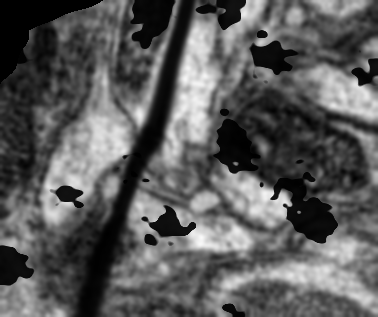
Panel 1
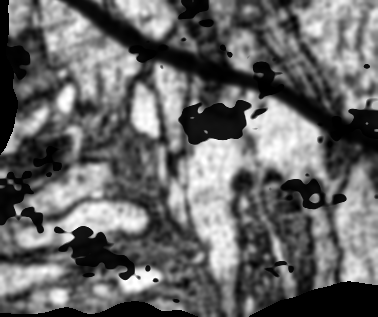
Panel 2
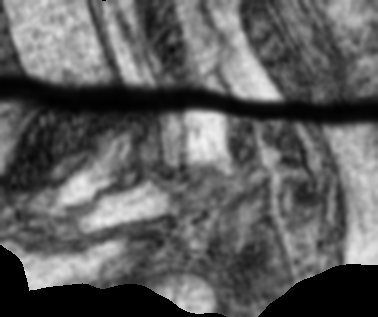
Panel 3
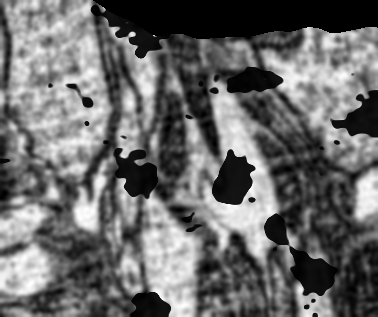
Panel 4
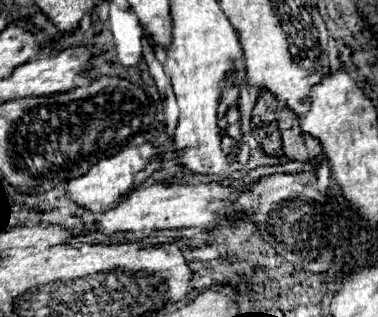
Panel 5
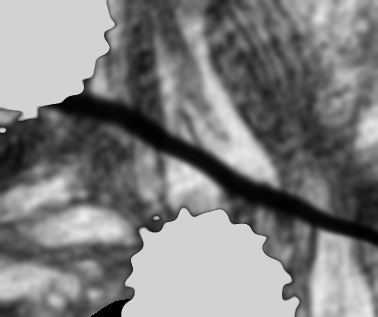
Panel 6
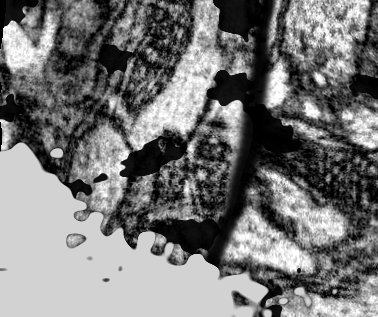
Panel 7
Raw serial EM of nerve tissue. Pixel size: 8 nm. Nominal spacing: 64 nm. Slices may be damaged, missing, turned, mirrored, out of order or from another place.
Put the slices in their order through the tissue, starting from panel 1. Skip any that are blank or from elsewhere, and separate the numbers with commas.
1, 5, 7, 3, 6, 2, 4

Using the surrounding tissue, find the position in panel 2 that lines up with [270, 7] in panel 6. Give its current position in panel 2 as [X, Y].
[299, 17]

